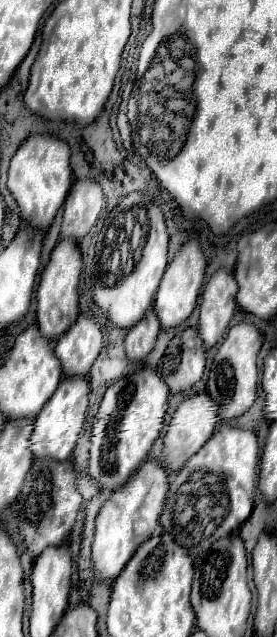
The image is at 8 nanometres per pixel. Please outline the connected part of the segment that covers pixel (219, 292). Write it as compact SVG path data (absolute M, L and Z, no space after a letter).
M219 268L207 282L201 296L199 334L207 348L215 346L223 338L237 308L235 296L237 296L237 282L233 274L225 268Z

